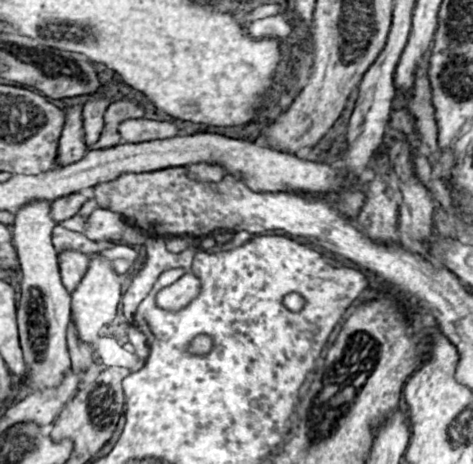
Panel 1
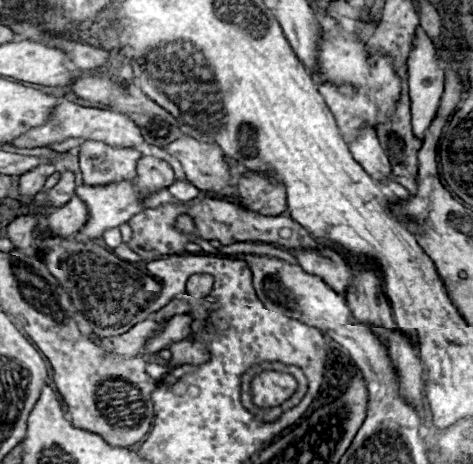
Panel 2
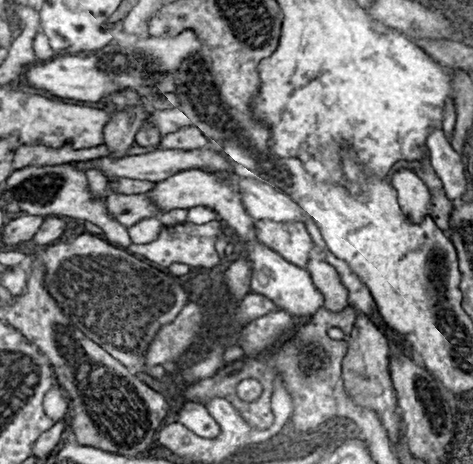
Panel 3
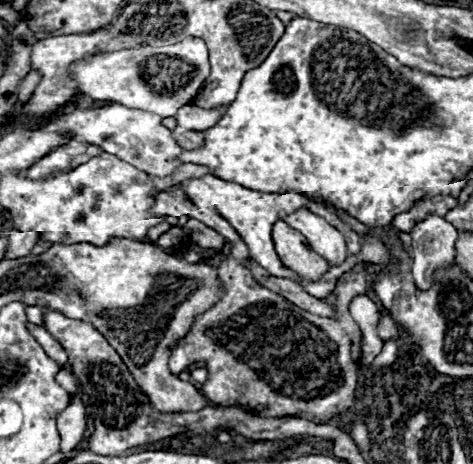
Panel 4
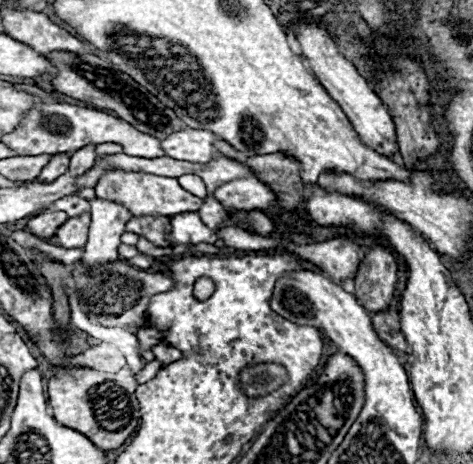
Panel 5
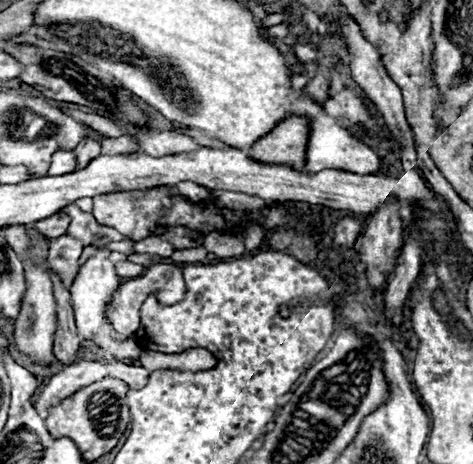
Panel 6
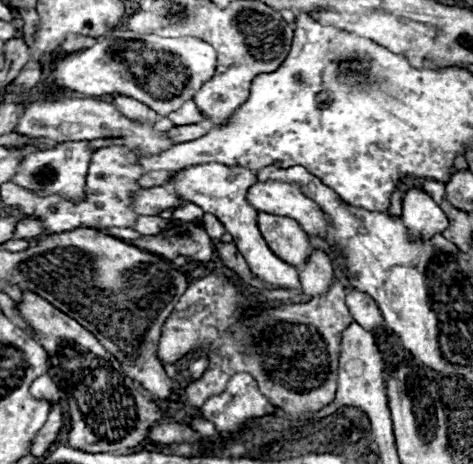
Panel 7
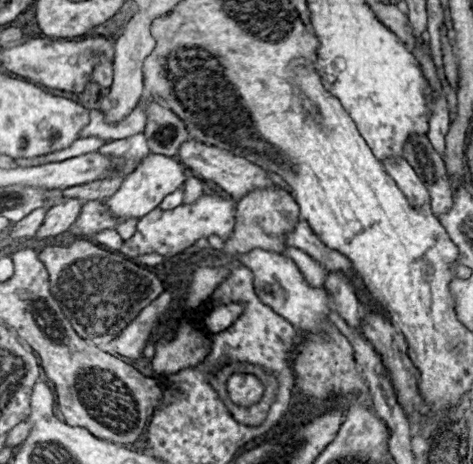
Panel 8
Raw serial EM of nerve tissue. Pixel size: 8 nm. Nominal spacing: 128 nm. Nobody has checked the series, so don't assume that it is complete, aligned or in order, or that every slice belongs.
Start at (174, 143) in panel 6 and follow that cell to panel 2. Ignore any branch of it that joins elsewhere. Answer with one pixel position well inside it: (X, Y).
(204, 164)

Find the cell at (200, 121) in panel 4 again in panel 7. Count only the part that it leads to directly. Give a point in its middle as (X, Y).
(189, 113)

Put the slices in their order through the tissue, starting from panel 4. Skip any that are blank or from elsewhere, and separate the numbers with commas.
4, 7, 3, 8, 2, 5, 6, 1

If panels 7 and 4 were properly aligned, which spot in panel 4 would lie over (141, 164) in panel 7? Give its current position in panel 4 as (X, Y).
(131, 164)

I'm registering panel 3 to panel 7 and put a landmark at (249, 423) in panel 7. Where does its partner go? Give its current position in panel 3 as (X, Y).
(254, 431)

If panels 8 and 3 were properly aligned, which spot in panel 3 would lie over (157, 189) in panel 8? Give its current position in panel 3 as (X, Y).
(173, 196)

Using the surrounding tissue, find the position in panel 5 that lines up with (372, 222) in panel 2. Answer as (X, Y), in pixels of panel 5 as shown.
(388, 223)

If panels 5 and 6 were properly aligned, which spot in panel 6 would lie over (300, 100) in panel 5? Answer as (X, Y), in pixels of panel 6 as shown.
(296, 107)

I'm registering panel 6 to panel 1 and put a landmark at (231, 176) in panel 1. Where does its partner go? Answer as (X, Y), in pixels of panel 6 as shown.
(235, 181)

